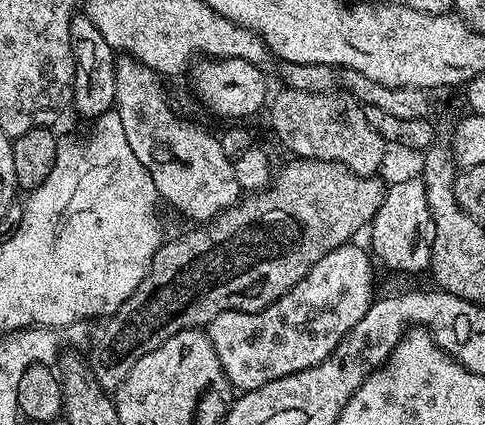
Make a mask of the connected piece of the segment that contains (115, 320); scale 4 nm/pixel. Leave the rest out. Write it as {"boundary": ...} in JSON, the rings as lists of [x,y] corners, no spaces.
{"boundary":[[[310,157],[289,159],[278,173],[276,170],[268,187],[246,196],[216,219],[193,227],[178,241],[166,240],[157,248],[143,283],[139,283],[116,313],[104,322],[105,330],[97,346],[87,353],[89,369],[102,389],[116,391],[131,367],[135,367],[143,355],[155,351],[155,347],[163,347],[171,335],[179,335],[184,329],[208,327],[211,319],[223,311],[258,313],[287,295],[287,291],[291,291],[291,287],[295,287],[319,259],[335,251],[335,247],[350,244],[356,238],[353,236],[372,222],[386,191],[386,186],[377,180],[376,176],[361,177],[334,161]]]}

